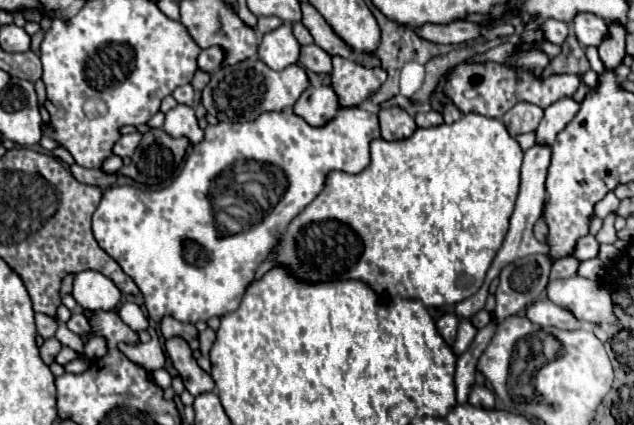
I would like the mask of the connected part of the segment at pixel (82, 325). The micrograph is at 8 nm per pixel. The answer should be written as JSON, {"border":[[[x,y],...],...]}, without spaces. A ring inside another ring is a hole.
{"border":[[[82,310],[72,312],[72,316],[70,316],[70,320],[68,320],[66,326],[68,326],[74,334],[88,334],[88,332],[90,332],[88,320],[86,320],[86,316],[82,314]]]}

